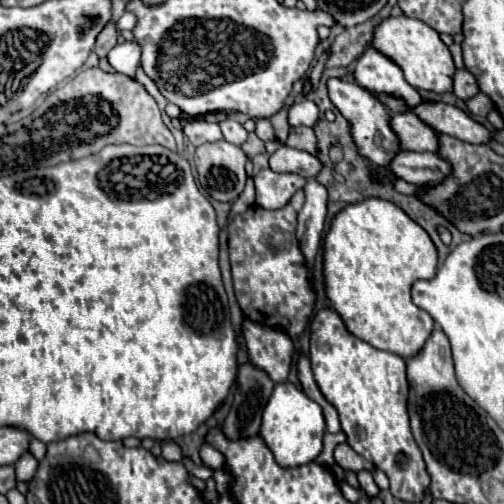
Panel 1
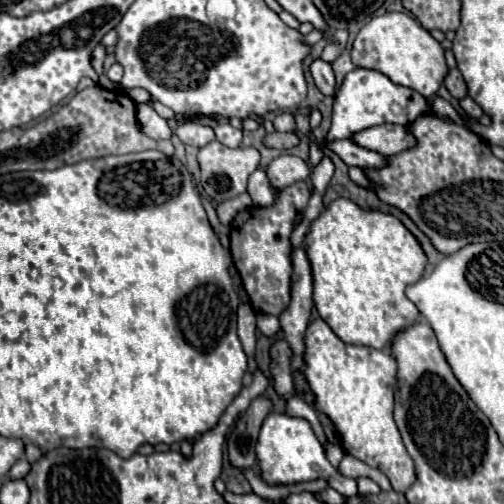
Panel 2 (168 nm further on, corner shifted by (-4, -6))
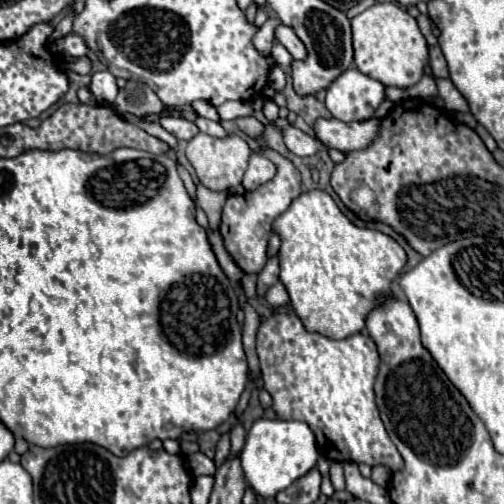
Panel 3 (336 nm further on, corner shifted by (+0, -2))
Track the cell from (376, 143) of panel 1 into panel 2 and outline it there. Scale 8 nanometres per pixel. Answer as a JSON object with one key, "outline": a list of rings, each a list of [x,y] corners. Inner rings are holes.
{"outline":[[[321,59],[313,61],[313,65],[311,65],[311,75],[313,75],[313,79],[315,79],[317,89],[319,89],[323,95],[335,97],[335,93],[337,93],[337,83],[335,83],[335,73],[333,73],[333,69],[331,69],[329,63],[325,63],[325,61],[321,61]]]}

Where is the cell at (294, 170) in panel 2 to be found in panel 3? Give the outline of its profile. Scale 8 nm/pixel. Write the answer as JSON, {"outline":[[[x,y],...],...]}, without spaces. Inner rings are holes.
{"outline":[[[251,153],[247,171],[245,171],[241,183],[243,183],[245,191],[255,191],[259,185],[273,179],[273,175],[275,175],[275,165],[267,157],[263,157],[259,153]]]}

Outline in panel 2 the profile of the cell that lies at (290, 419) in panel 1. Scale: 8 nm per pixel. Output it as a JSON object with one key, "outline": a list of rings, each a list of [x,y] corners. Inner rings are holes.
{"outline":[[[269,413],[265,417],[261,433],[259,433],[257,459],[259,459],[261,477],[269,485],[303,483],[303,481],[313,481],[317,477],[325,477],[331,483],[331,487],[337,489],[339,493],[343,493],[347,497],[357,495],[357,481],[343,477],[341,473],[337,473],[331,467],[311,423],[301,417],[293,417],[289,413]]]}

